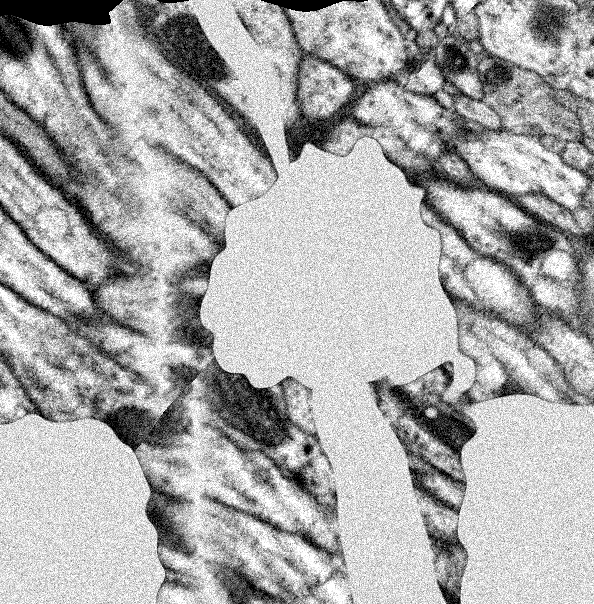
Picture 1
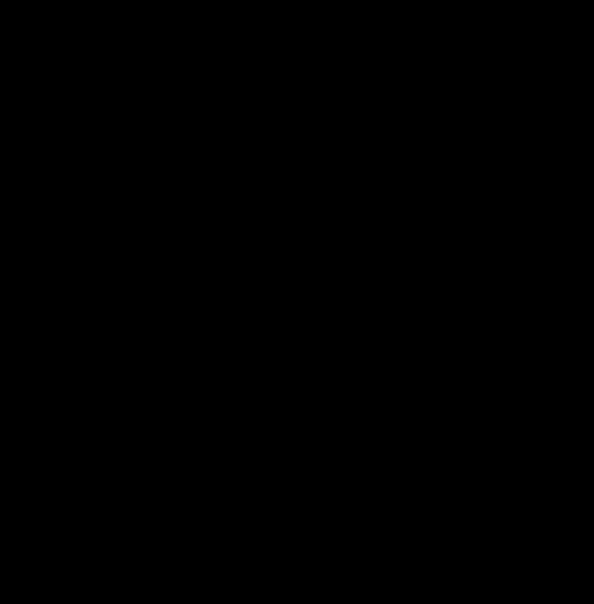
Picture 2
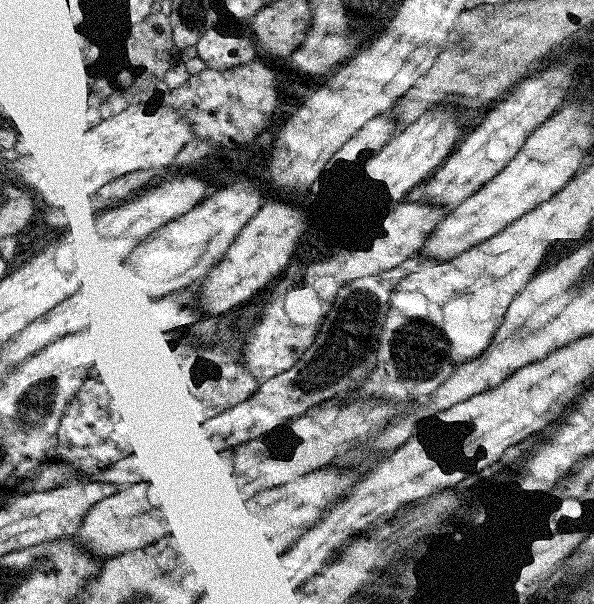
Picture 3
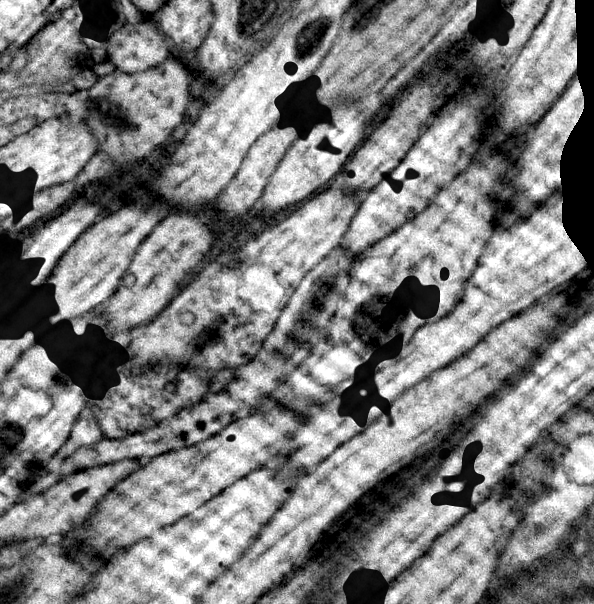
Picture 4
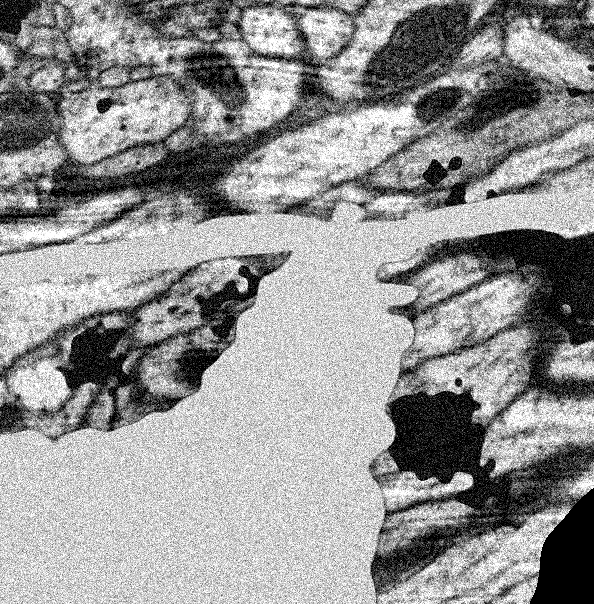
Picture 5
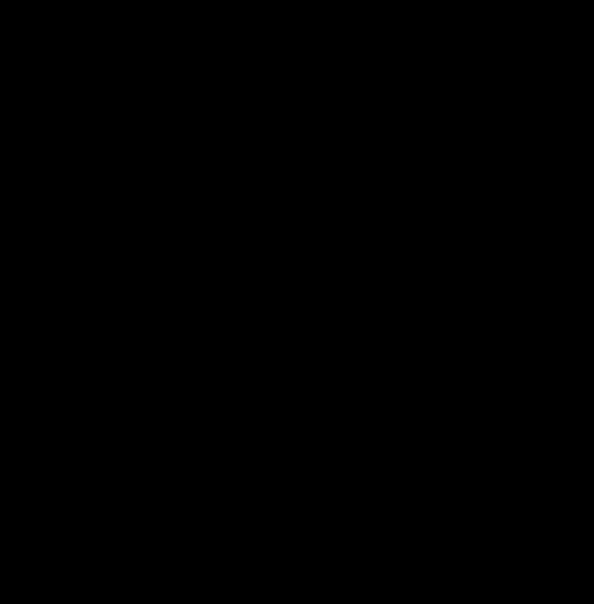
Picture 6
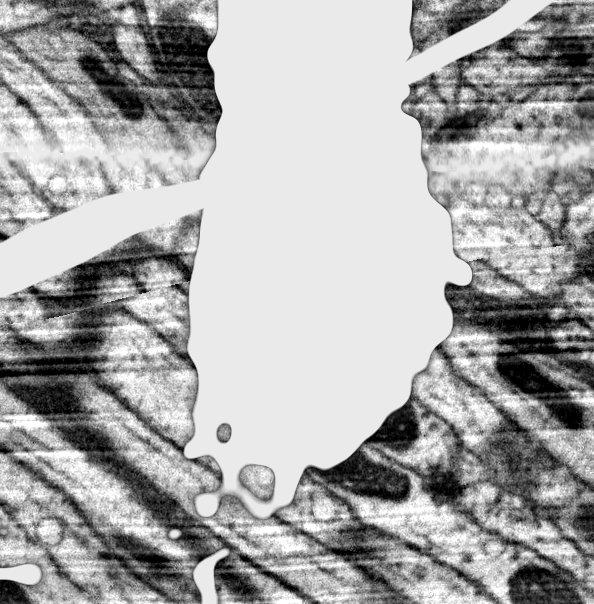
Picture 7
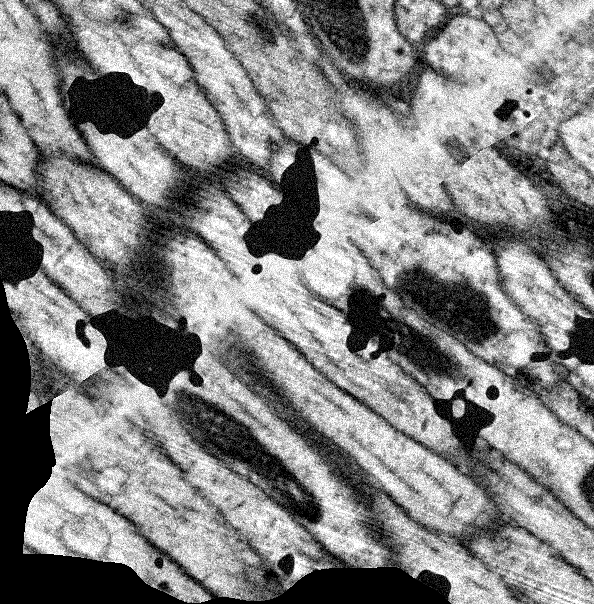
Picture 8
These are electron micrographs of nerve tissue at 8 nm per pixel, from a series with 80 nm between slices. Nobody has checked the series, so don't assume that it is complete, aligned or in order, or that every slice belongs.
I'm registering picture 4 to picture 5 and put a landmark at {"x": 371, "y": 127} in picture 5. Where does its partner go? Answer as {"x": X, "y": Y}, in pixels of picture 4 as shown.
{"x": 255, "y": 88}

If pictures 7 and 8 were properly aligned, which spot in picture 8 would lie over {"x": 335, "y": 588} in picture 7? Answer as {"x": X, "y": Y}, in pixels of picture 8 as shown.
{"x": 401, "y": 469}

